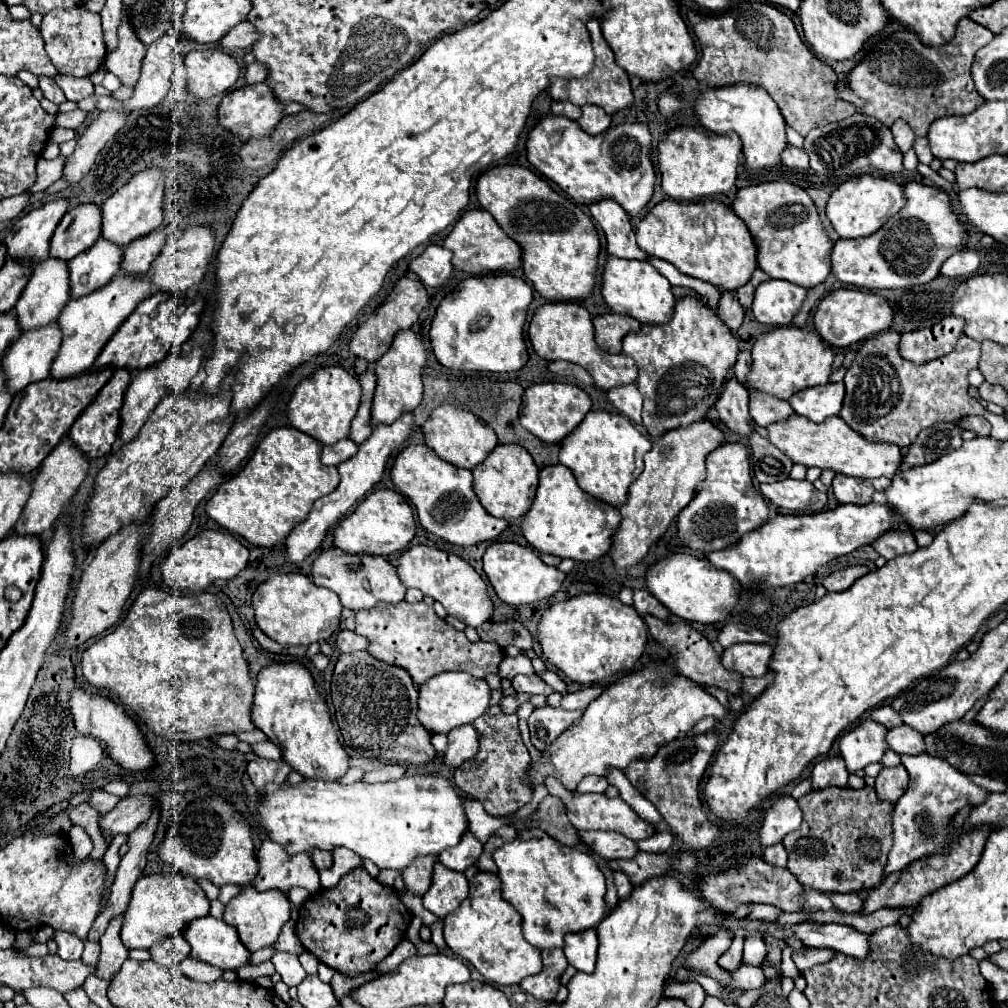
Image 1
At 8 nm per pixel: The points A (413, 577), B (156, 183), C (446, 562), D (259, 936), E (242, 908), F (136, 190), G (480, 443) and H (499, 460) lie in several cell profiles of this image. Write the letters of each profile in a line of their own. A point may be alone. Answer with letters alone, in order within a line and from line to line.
A C
B F
D E
G
H

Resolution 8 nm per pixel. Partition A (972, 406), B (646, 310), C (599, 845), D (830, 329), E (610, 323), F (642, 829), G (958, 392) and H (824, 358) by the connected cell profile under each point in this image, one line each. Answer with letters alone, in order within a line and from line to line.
A G
B
C
D
E
F
H

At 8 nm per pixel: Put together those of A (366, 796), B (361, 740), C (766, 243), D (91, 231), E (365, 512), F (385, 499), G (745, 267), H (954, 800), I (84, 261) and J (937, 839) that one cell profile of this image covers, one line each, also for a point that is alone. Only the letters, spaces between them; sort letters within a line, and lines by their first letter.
A
B
C
D
E F
G
H J
I

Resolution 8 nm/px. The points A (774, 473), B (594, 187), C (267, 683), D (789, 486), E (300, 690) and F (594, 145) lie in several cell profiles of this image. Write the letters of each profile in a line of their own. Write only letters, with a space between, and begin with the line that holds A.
A
B F
C E
D

